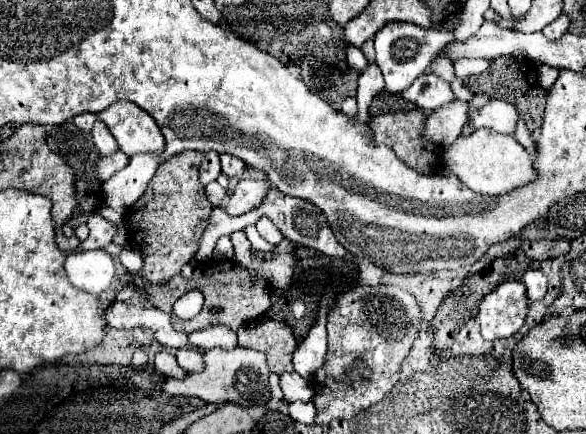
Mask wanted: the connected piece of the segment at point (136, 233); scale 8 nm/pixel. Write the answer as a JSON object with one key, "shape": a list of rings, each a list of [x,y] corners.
{"shape":[[[183,151],[165,161],[149,181],[145,195],[131,211],[127,211],[129,245],[141,251],[143,269],[139,273],[125,273],[121,277],[123,285],[131,285],[131,277],[135,275],[143,277],[151,285],[163,285],[171,277],[179,275],[181,267],[195,257],[211,213],[211,203],[207,201],[205,187],[199,181],[199,165],[203,157],[205,155],[197,151]]]}

